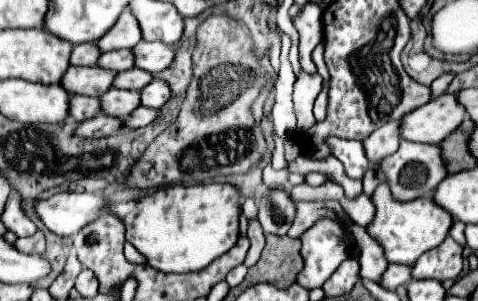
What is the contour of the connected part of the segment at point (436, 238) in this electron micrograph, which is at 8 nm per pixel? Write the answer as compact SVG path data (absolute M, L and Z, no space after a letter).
M385 183L377 185L371 201L375 205L375 217L365 227L365 231L383 247L385 259L389 263L405 264L413 268L419 255L443 243L453 223L453 217L447 211L441 211L431 199L413 199L407 203L395 201Z

